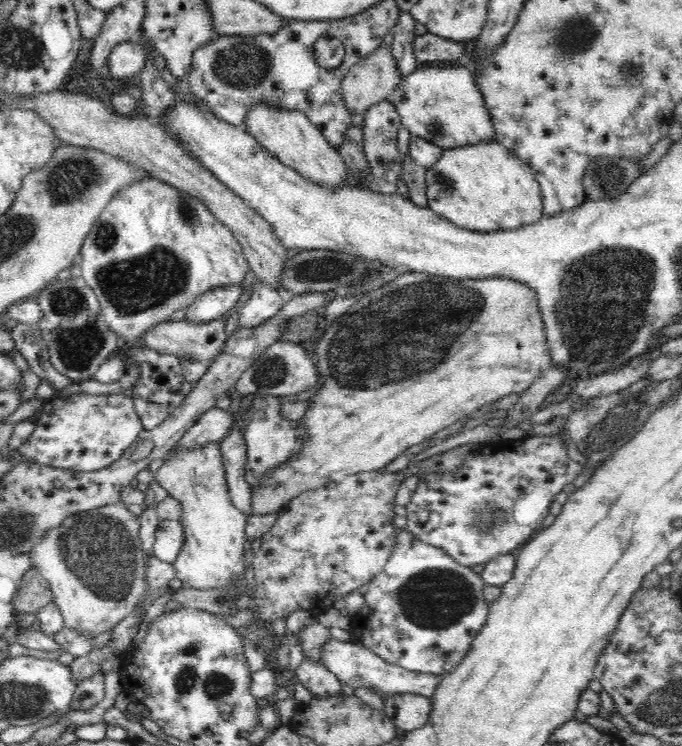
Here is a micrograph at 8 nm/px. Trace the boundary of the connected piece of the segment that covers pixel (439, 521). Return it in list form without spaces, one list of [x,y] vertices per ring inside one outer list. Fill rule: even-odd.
[[[538,435],[513,441],[499,439],[495,444],[483,444],[464,458],[456,472],[422,474],[406,506],[408,533],[418,541],[444,550],[460,565],[486,565],[500,555],[517,553],[540,530],[556,495],[578,478],[582,468],[583,464],[568,456],[560,435]]]

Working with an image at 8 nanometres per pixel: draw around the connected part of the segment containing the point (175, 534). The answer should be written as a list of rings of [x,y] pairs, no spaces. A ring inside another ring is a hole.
[[[161,520],[156,532],[153,554],[164,563],[174,563],[184,546],[184,528],[176,520]]]

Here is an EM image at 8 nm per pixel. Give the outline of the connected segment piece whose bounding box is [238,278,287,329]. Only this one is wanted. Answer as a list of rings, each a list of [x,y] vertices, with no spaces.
[[[254,279],[253,291],[244,307],[239,310],[239,328],[256,328],[278,314],[287,297],[280,290]]]

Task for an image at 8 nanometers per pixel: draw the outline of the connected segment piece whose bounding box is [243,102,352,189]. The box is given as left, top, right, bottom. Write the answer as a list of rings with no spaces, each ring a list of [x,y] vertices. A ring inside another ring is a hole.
[[[262,102],[246,113],[243,125],[246,132],[264,146],[268,153],[280,163],[296,170],[296,173],[302,174],[303,178],[330,189],[340,185],[343,187],[344,183],[352,181],[339,149],[331,145],[306,114],[298,110],[279,110]]]

